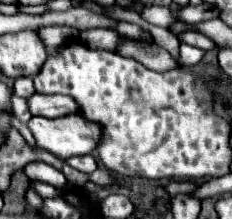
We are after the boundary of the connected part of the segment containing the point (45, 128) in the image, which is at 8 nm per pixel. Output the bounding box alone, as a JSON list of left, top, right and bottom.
[28,114,102,160]

